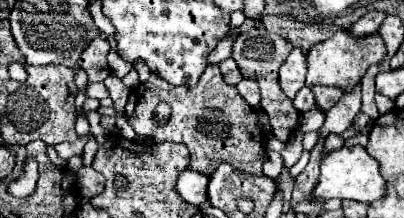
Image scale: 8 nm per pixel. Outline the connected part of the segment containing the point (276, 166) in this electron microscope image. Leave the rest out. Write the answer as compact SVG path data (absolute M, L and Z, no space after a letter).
M268 151L266 153L266 161L264 161L264 175L268 175L270 179L278 179L282 169L284 169L282 155L276 153L276 151Z

